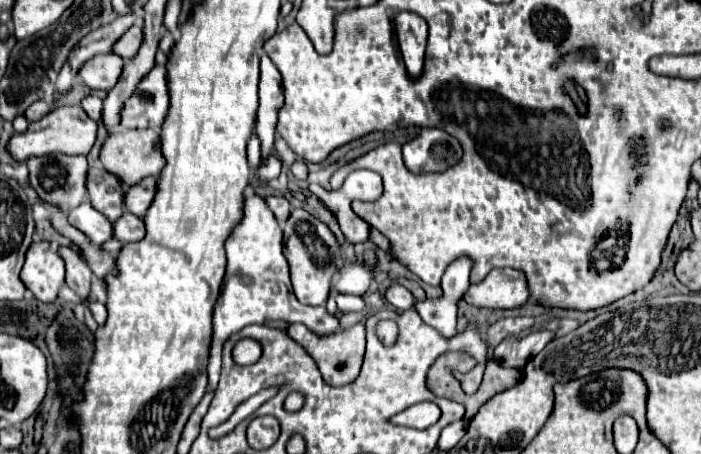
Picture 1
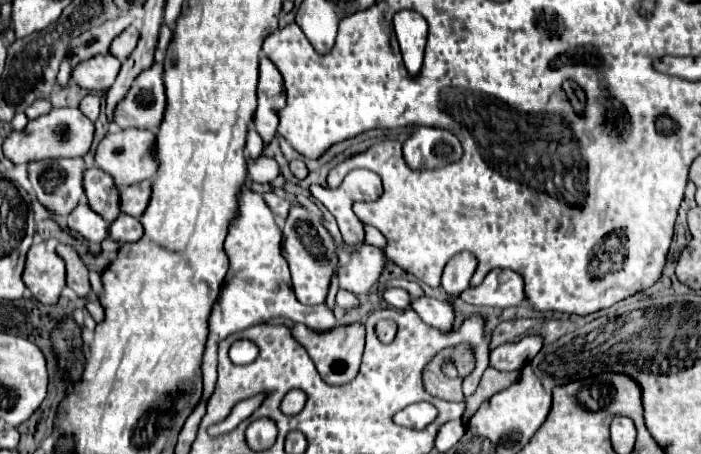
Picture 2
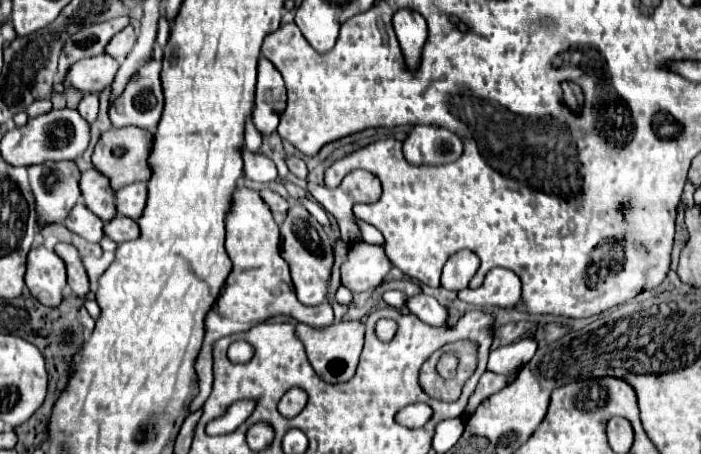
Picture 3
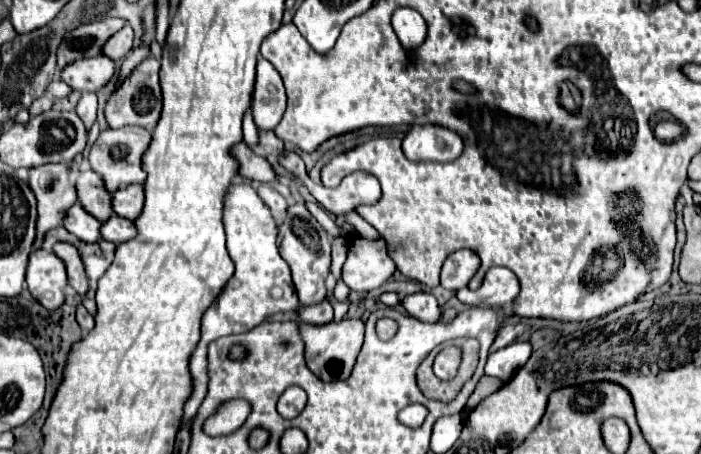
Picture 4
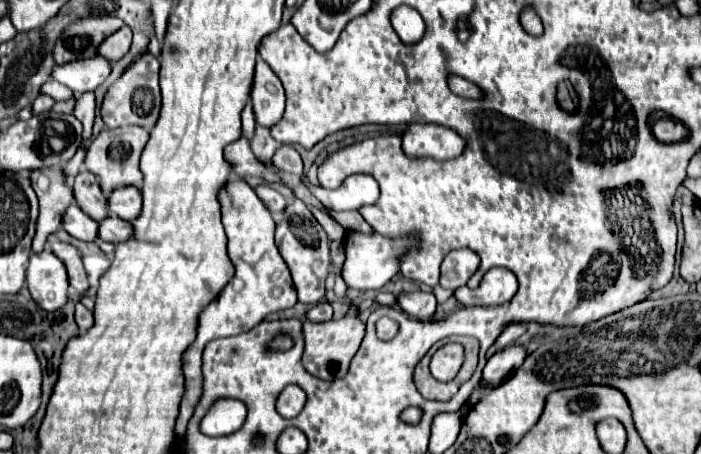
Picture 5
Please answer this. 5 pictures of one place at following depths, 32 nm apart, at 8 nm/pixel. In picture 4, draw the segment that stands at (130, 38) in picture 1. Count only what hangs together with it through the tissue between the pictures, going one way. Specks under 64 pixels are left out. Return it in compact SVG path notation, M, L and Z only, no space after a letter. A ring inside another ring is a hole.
M124 26L120 32L116 32L114 36L108 38L108 42L102 48L102 54L114 62L122 62L124 56L132 50L132 40L134 40L132 28Z

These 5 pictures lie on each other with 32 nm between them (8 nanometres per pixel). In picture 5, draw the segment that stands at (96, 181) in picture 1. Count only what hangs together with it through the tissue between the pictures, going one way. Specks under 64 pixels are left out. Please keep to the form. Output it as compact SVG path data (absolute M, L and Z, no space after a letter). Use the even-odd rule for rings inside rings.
M82 170L76 176L72 190L76 196L76 204L80 206L80 210L84 210L88 216L92 216L92 220L100 222L106 218L106 196L100 192L98 180L94 174Z

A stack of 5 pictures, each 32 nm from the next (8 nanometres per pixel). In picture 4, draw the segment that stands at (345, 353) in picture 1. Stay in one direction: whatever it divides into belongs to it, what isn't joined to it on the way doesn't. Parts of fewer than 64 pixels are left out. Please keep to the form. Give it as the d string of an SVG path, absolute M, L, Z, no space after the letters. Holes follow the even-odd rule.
M342 318L340 322L330 322L330 324L300 324L300 336L306 344L306 364L308 368L324 382L334 382L334 380L346 380L350 376L350 370L354 366L354 360L362 348L364 340L364 322L356 318Z

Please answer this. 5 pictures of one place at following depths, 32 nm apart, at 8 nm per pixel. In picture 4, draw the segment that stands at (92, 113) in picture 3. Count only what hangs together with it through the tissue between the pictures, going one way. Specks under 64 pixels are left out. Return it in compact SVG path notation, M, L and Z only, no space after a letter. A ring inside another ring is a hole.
M84 92L78 106L76 106L76 114L84 120L84 126L90 130L94 120L96 120L96 94L92 92Z

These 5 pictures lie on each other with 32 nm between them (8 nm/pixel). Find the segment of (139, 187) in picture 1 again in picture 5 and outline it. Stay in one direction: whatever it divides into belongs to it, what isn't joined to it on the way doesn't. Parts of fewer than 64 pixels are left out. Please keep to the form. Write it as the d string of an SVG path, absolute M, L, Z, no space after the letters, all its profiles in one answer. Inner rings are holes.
M126 186L126 188L116 188L110 196L108 196L108 212L116 214L122 220L134 220L140 214L142 208L142 198L140 198L140 190L134 186Z

